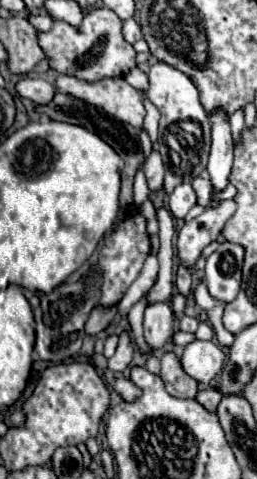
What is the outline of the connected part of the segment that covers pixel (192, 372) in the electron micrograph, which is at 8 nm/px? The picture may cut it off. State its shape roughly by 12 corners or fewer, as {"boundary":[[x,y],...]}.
{"boundary":[[195,339],[181,357],[183,371],[205,385],[223,369],[225,353]]}

